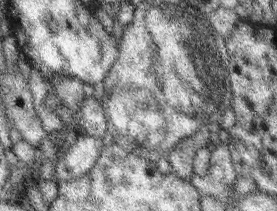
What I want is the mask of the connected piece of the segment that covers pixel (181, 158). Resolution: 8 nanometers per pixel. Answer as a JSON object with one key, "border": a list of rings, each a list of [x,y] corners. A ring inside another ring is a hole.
{"border":[[[201,125],[198,130],[189,137],[182,140],[174,146],[174,148],[166,154],[166,160],[171,166],[171,173],[178,178],[189,181],[193,174],[193,156],[197,149],[205,146],[207,141],[207,129]]]}

